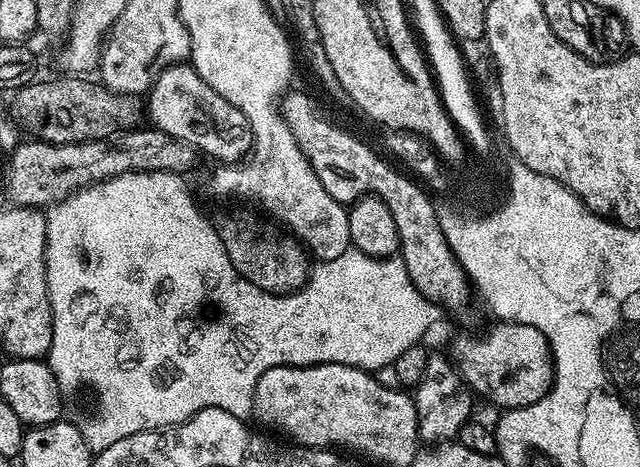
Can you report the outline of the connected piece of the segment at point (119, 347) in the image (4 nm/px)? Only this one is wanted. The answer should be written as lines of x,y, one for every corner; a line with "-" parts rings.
200,208
193,212
193,261
177,261
177,265
169,265
169,269
153,269
153,273
137,273
133,265
121,265
125,257
109,257
105,253
105,261
101,261
101,253
97,253
97,261
89,265
89,269
81,269
81,253
69,253
69,229
57,229
53,237
45,237
45,278
49,302
53,312
53,334
51,347
47,354
47,364
55,375
59,387
66,394
77,393
86,385
93,389
97,396
97,414
89,417
85,425
80,426
83,439
90,450
100,451
111,447
111,443
119,443
119,439
127,439
127,435
141,433
145,429
164,429
166,425
178,425
195,416
200,409
219,407
231,415
245,419
253,412
253,392
255,383
263,375
263,371
271,371
271,367
280,365
350,365
356,369
375,371
384,365
392,365
407,347
418,344
421,336
437,321
438,306
434,305
417,290
415,283
407,275
407,267
397,257
372,257
363,255
359,250
350,247
339,255
339,259
322,261
312,266
309,280
296,293
268,293
255,283
243,279
239,271
231,263
227,251
223,247
221,237
217,234
214,222
205,218

